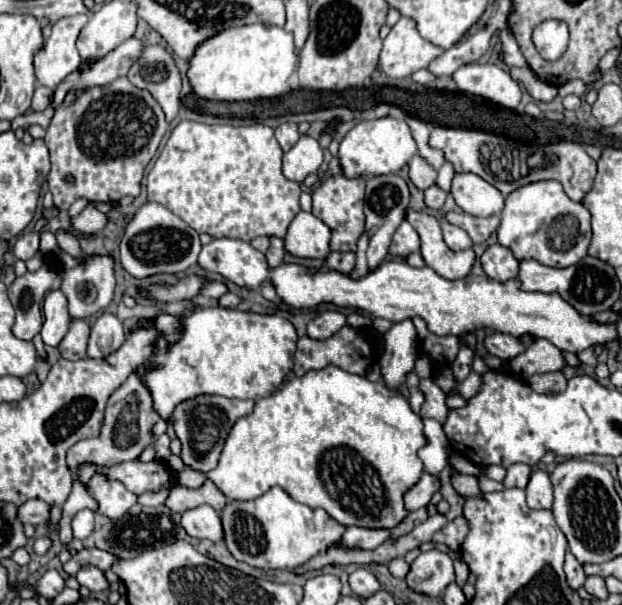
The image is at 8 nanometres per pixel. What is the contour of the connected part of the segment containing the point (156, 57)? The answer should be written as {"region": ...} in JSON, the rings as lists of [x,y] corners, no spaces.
{"region":[[[148,46],[142,54],[142,58],[130,68],[130,74],[128,74],[128,80],[138,86],[138,88],[144,88],[144,90],[150,90],[150,94],[158,100],[158,104],[162,106],[164,114],[166,114],[166,120],[172,122],[174,116],[178,114],[178,108],[182,104],[182,76],[180,76],[180,70],[172,58],[172,54],[162,48],[162,46]]]}

